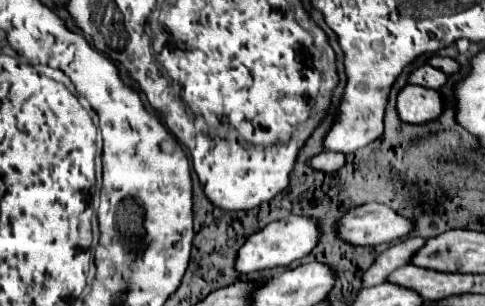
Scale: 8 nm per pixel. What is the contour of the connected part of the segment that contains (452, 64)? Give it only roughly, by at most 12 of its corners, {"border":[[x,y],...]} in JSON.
{"border":[[432,56],[434,68],[456,74],[462,70],[454,58]]}

